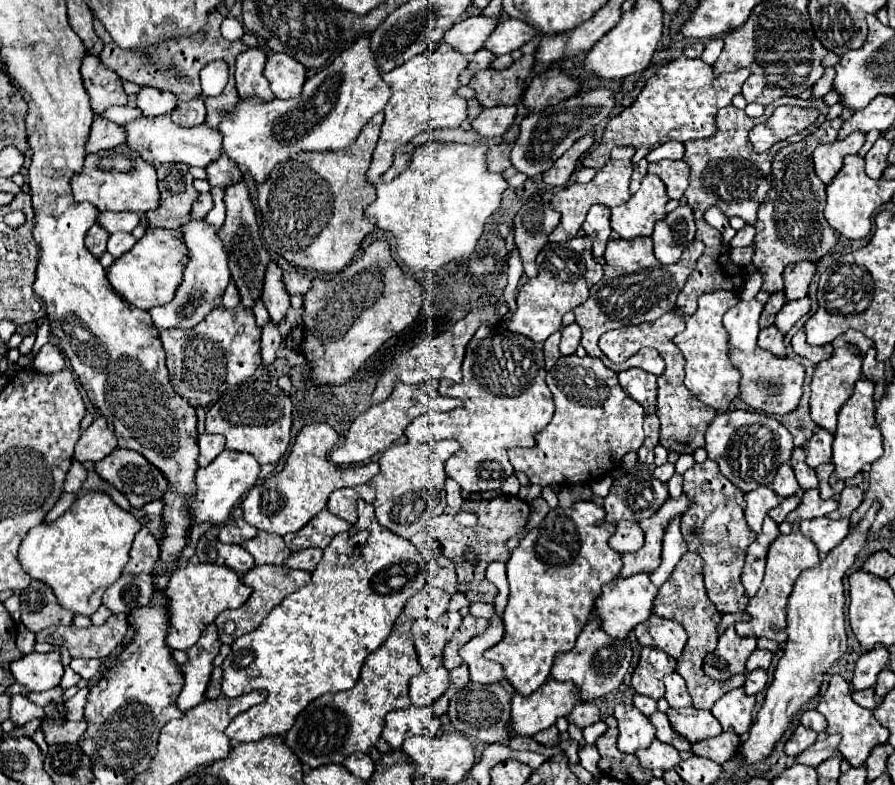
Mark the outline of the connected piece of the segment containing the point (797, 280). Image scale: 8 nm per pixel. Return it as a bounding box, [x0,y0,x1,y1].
[782,261,816,301]

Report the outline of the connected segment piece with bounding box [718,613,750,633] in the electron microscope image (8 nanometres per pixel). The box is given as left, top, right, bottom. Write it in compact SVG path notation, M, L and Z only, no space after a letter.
M726 613L726 615L722 615L722 621L718 625L718 633L722 633L728 625L734 625L738 621L748 621L748 619L750 619L750 615L746 615L746 613Z

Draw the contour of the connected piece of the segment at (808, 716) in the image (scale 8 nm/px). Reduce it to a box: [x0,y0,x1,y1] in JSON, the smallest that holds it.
[800,709,826,737]

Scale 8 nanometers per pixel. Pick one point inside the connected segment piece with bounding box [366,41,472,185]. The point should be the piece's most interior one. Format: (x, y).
(424, 97)

